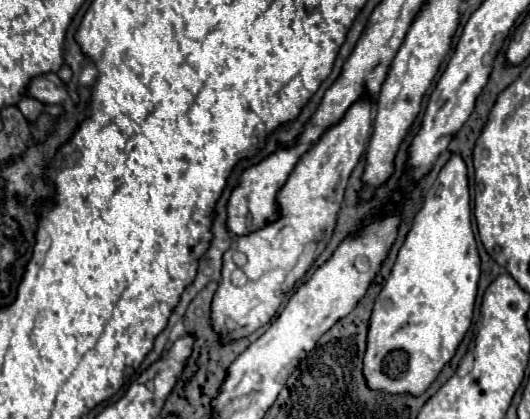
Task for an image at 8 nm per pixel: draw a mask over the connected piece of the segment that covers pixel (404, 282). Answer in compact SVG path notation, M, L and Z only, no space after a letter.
M452 154L452 158L440 170L432 188L428 190L424 206L414 216L414 224L408 232L404 246L398 252L390 278L376 298L368 330L368 348L364 354L364 376L368 380L368 386L392 394L412 392L414 396L418 396L420 392L424 392L436 380L442 366L450 362L460 340L472 324L478 278L480 256L470 224L468 170L462 156Z

